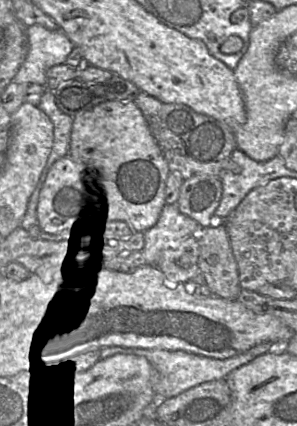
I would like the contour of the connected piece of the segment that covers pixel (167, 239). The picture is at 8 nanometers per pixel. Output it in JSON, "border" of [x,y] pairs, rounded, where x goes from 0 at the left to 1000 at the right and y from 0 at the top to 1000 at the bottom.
{"border":[[[556,479],[529,523],[485,545],[478,594],[492,622],[525,624],[559,585],[593,582],[606,568],[663,552],[687,535],[694,533],[613,502],[593,479]]]}

